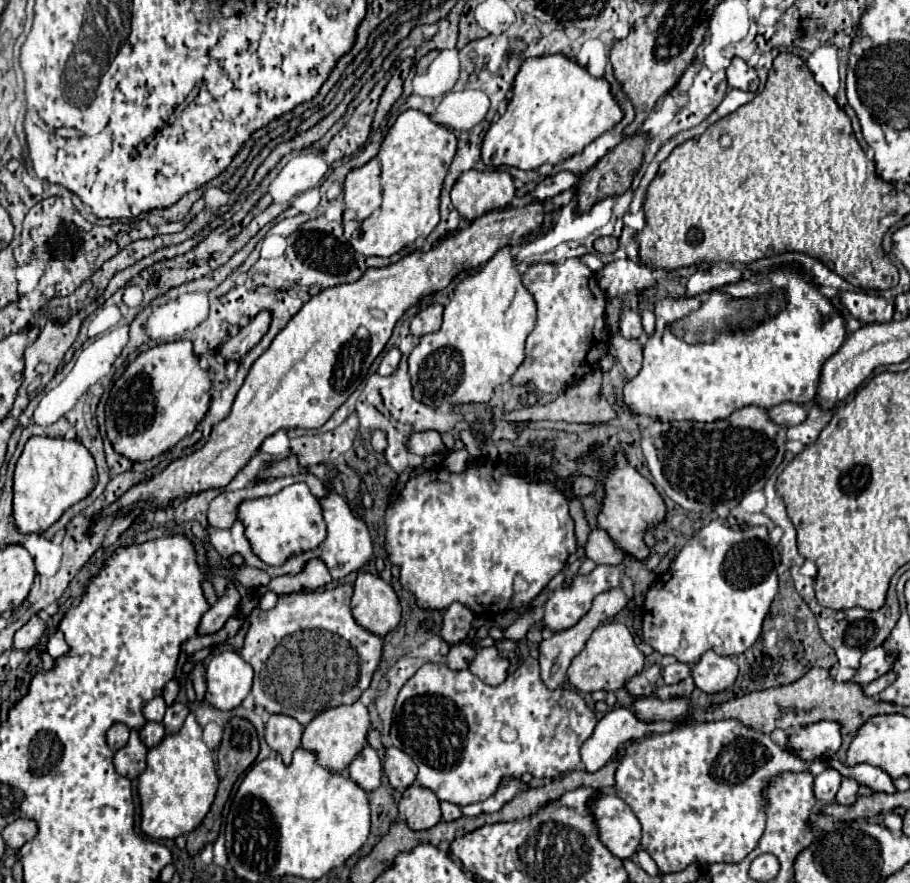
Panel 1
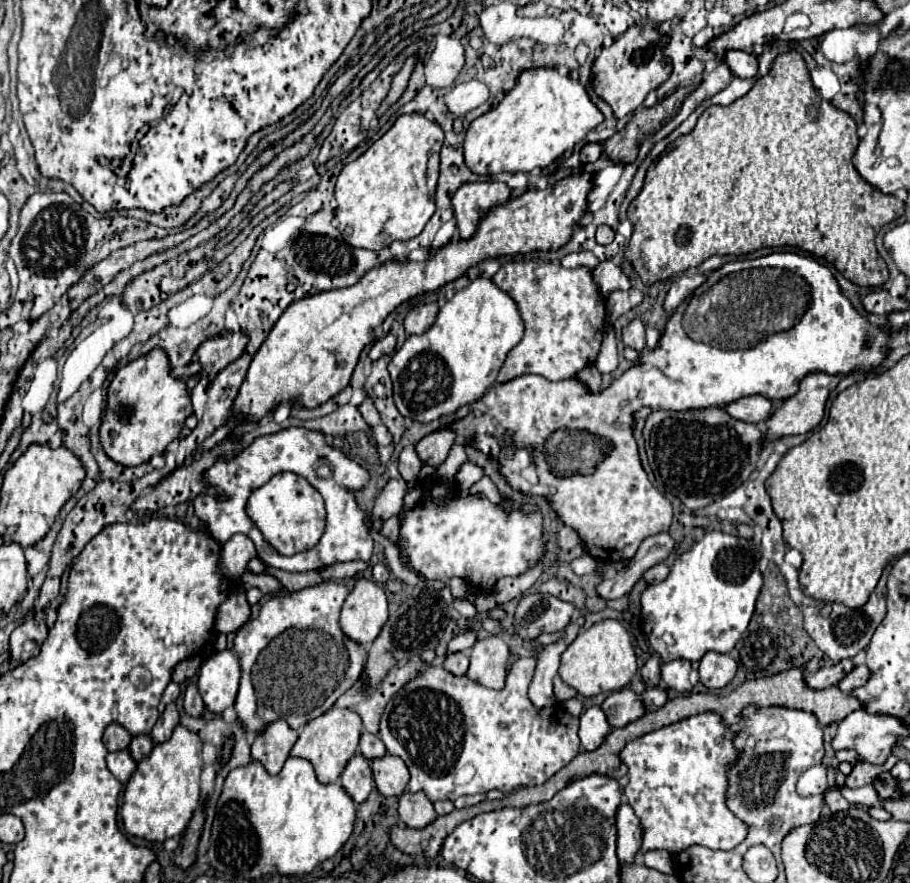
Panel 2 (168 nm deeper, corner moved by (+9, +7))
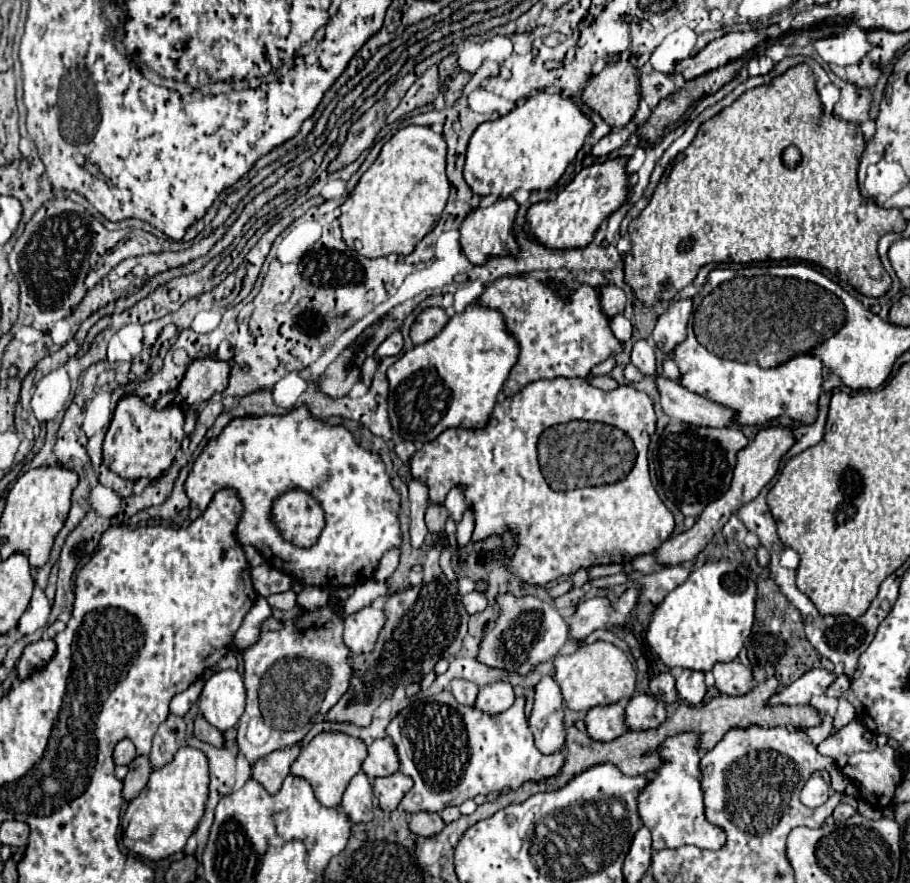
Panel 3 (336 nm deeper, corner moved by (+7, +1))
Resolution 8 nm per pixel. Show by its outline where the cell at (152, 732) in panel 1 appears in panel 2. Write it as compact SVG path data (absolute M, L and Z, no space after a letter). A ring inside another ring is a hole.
M137 735L137 737L133 737L129 751L131 751L131 757L135 761L139 761L139 759L143 759L143 755L151 753L151 747L153 747L153 741L149 735Z

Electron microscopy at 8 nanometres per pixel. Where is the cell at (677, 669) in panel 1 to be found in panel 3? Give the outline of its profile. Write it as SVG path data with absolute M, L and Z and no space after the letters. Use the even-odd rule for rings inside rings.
M685 669L685 671L681 671L677 677L679 677L679 679L677 679L677 681L679 681L679 695L681 695L687 703L691 703L691 705L701 703L703 695L705 695L705 691L707 691L705 673Z

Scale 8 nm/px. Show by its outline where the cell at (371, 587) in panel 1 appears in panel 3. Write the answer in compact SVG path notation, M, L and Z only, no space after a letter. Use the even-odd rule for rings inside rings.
M373 605L361 609L355 615L345 617L345 633L343 633L345 645L351 649L353 655L371 653L383 625L385 625L385 613L383 609L377 609Z

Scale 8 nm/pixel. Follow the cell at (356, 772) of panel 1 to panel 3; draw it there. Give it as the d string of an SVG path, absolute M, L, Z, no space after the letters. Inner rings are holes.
M361 771L357 773L349 787L343 793L343 801L341 801L341 809L343 813L349 817L351 823L367 823L373 819L373 791L371 791L371 781L367 779L367 775Z

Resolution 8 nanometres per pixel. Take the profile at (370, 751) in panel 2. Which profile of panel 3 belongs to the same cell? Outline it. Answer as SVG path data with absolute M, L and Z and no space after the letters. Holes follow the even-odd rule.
M389 737L375 739L367 747L367 751L369 751L369 755L363 761L363 773L369 779L389 777L389 775L393 775L393 773L399 771L399 755L397 755L395 745L391 743Z

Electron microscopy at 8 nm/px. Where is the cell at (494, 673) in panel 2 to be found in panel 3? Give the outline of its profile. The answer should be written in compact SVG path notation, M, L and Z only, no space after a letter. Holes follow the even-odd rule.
M497 681L493 685L487 685L479 691L477 697L477 709L487 713L487 715L499 715L503 711L507 711L515 701L515 693L513 687L505 681Z

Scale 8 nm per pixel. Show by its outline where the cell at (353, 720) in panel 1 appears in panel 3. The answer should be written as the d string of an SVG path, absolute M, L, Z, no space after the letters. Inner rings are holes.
M319 733L315 739L301 747L301 755L291 765L291 775L305 779L311 785L315 799L323 807L339 807L343 791L347 789L349 781L361 771L365 757L367 747L363 741L357 741L345 733Z

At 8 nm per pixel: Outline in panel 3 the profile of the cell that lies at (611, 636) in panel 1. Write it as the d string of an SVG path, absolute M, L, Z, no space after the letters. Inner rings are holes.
M597 641L583 645L571 655L557 655L553 659L555 681L561 687L563 699L573 711L589 711L597 705L611 705L621 699L631 699L635 691L635 669L629 657L615 645Z

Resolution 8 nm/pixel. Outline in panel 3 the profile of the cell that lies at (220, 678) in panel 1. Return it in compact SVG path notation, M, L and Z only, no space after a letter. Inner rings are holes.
M231 669L211 675L199 699L199 711L219 731L235 727L245 711L243 677Z

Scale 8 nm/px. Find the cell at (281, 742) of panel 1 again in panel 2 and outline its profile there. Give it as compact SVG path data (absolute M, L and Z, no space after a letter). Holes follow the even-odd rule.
M277 719L269 723L259 735L255 735L255 741L251 745L251 757L259 759L271 775L277 775L283 769L283 763L289 757L289 751L297 737L297 729L291 729L287 721Z

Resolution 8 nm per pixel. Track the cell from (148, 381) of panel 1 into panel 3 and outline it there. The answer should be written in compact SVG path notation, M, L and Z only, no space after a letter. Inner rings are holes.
M137 395L123 397L113 413L109 431L103 441L103 461L105 465L127 481L137 481L141 477L159 479L165 471L169 471L181 441L185 437L183 431L185 415L177 405L167 405L157 411L153 405L143 403Z

